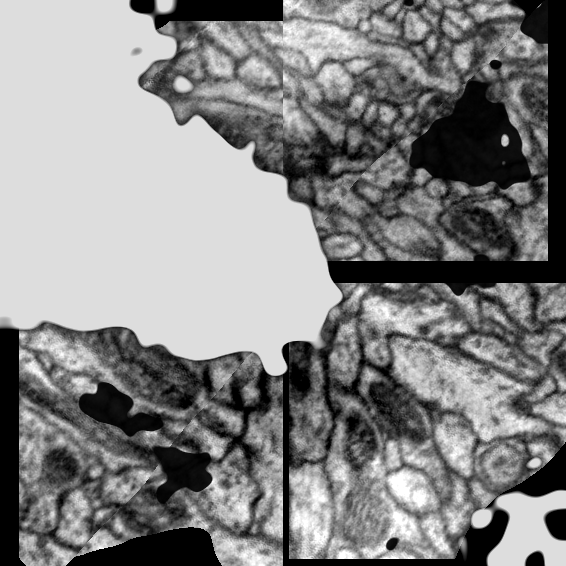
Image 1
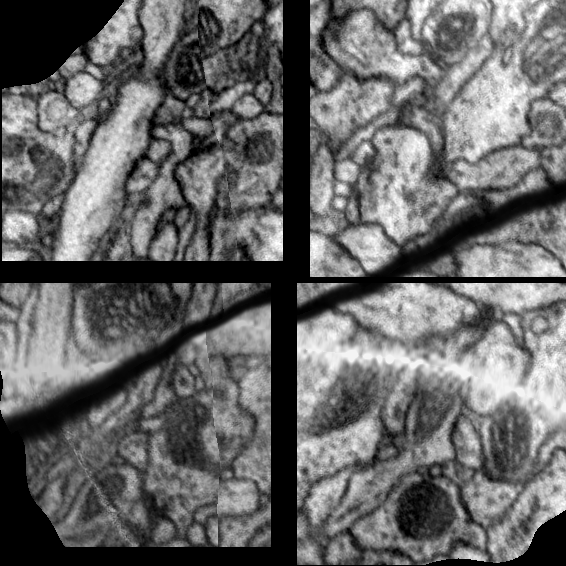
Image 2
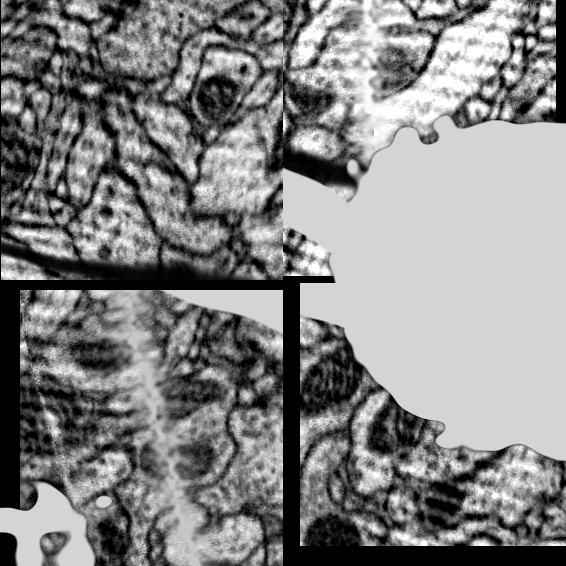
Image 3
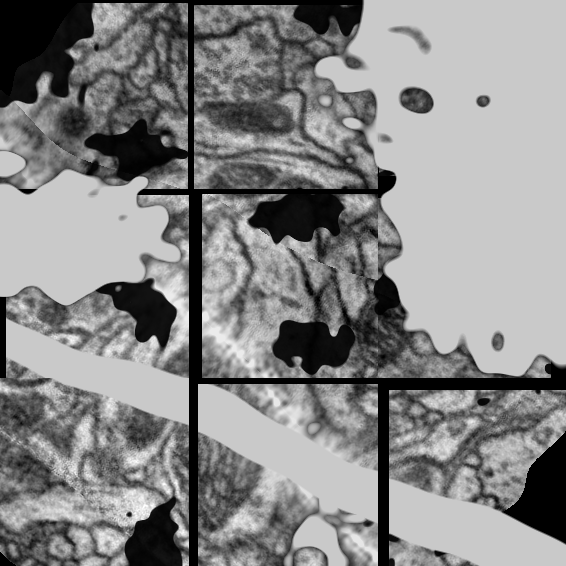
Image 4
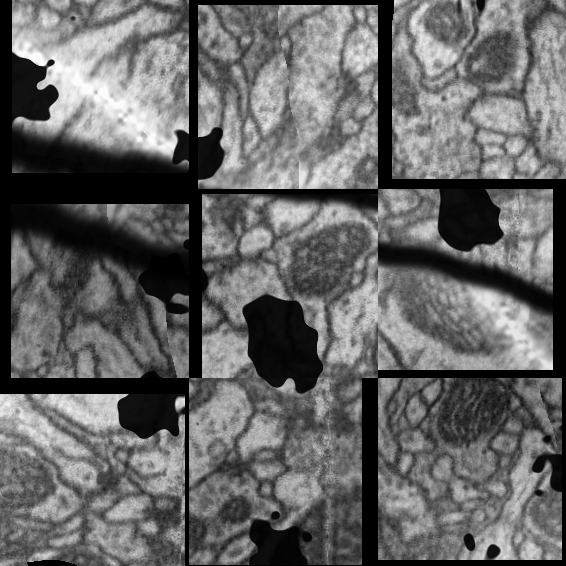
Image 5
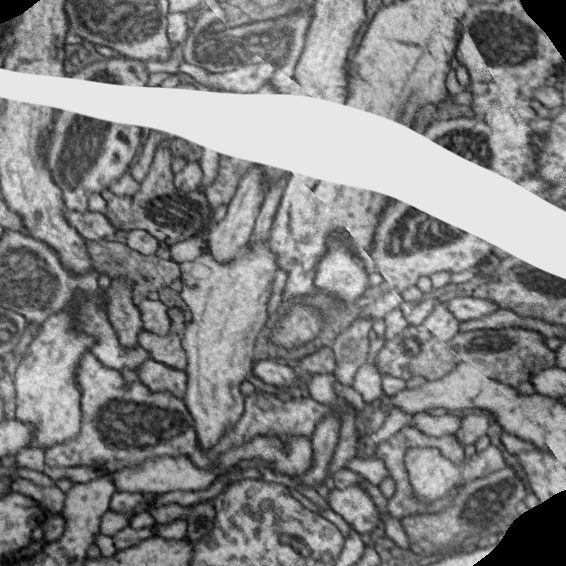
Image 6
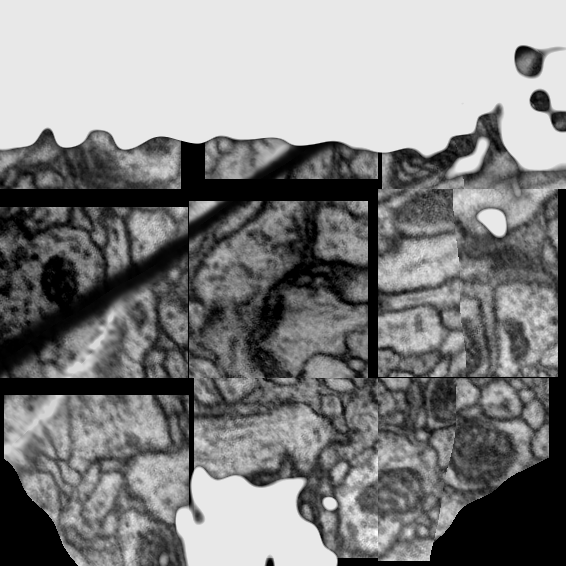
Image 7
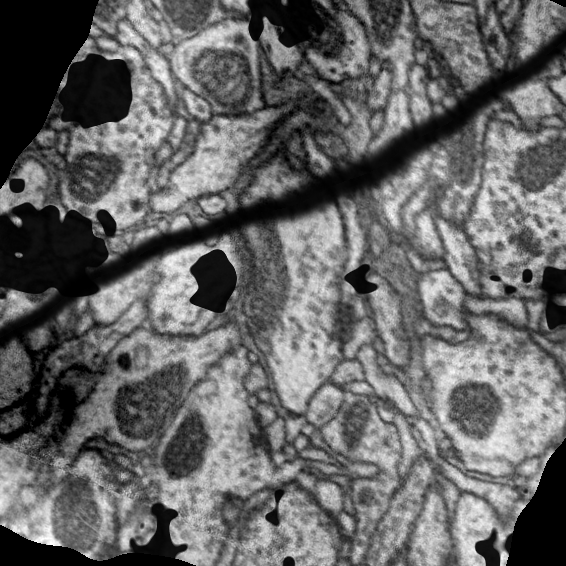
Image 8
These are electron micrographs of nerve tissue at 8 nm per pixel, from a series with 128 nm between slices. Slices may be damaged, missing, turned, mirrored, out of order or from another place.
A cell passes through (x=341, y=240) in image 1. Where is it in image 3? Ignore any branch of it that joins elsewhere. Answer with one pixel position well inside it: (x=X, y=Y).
(x=70, y=122)

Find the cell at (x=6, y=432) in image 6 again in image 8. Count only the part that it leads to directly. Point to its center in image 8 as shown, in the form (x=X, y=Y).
(x=381, y=91)

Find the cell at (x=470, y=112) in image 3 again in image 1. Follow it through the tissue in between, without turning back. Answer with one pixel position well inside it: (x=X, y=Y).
(x=338, y=83)

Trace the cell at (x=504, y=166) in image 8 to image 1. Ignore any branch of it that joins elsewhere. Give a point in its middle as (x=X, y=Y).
(x=226, y=492)

